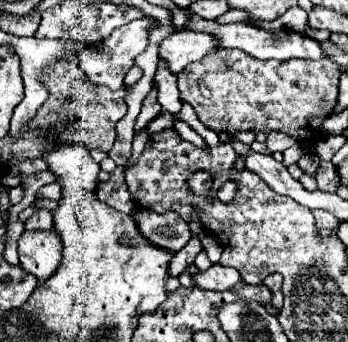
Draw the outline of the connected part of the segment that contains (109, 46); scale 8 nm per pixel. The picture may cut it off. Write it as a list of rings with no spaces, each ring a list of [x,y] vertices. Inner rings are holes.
[[[148,16],[134,20],[134,22],[128,22],[120,28],[116,28],[110,34],[110,38],[106,38],[102,42],[102,46],[92,48],[92,50],[84,50],[80,54],[80,68],[90,78],[90,82],[94,82],[98,86],[108,86],[110,90],[120,90],[124,86],[126,72],[134,66],[134,58],[148,48],[148,36],[150,36],[152,24],[154,24],[154,18],[148,18]]]

